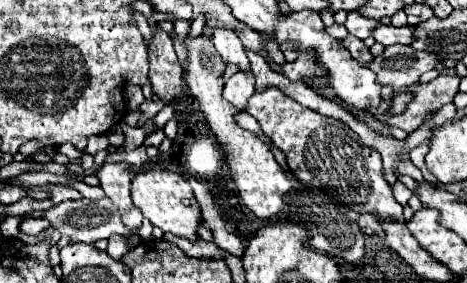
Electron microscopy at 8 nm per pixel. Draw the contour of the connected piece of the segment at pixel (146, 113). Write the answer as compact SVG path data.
M155 101L155 103L143 103L139 109L143 111L143 117L139 119L139 123L137 123L137 125L143 125L149 117L155 117L155 115L163 109L163 105L161 105L159 101Z

